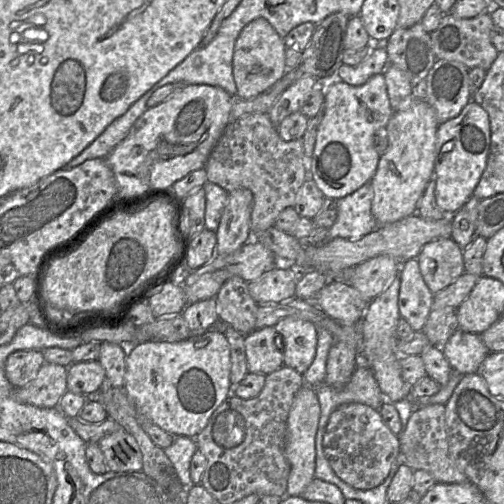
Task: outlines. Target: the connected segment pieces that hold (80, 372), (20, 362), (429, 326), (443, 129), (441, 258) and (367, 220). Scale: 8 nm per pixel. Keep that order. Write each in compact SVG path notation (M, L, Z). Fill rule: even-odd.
M98 360L73 362L67 367L68 391L81 395L95 395L104 385L105 370Z
M18 350L7 357L4 373L13 387L23 387L36 377L44 363L41 350Z
M453 308L431 310L422 330L431 346L441 349L454 332L459 329L456 310Z
M473 100L460 114L441 123L437 130L435 197L437 205L449 216L461 209L472 197L487 164L490 148L490 121L488 113Z
M451 238L437 239L423 246L416 259L433 294L448 287L465 272L463 254L464 250Z
M367 182L353 193L337 199L336 221L326 237L315 245L325 245L338 237L355 241L374 231L378 223L371 211L373 197L373 187Z

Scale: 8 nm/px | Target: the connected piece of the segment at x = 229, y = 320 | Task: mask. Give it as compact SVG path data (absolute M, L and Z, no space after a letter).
M239 276L228 279L216 295L217 313L223 325L230 325L242 335L255 329L258 304L248 290L248 282Z

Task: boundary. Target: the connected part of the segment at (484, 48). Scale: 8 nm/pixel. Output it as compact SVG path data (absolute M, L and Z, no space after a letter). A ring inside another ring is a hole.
M450 12L444 14L439 26L430 34L436 59L458 61L468 69L480 67L487 71L499 53L491 40L493 27L494 23L489 12L474 18L457 18Z

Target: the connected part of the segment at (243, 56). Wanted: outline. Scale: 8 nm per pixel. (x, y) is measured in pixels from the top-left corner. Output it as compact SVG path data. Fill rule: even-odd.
M265 18L248 23L240 32L234 46L233 76L240 98L252 99L263 93L283 77L287 70L285 63L286 44Z

